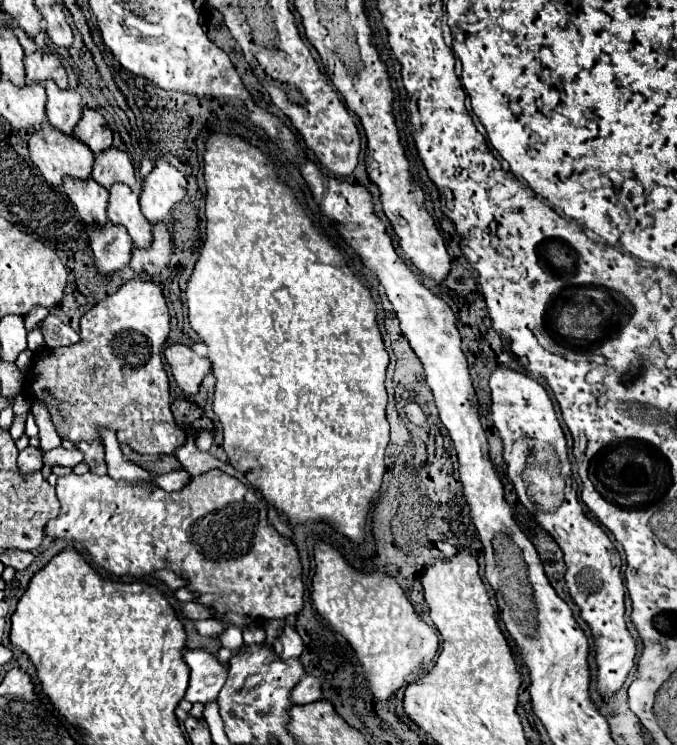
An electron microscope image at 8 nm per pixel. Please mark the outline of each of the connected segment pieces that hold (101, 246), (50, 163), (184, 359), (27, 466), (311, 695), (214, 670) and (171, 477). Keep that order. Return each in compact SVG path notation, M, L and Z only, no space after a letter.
M108 225L108 229L88 229L94 265L100 275L108 277L122 271L132 259L132 239L124 229Z
M52 125L40 127L30 137L28 149L30 149L32 163L40 169L40 173L44 175L44 179L50 185L54 185L54 187L60 187L64 183L64 177L86 181L92 175L92 169L94 169L94 153L82 141L76 141L74 137L64 137L64 135L56 133L56 129L52 129Z
M172 345L164 351L166 361L172 369L172 375L176 377L178 389L186 395L192 397L198 393L202 379L210 373L210 361L206 357L198 357L190 351L186 345Z
M26 447L18 455L18 473L28 477L42 469L42 451L36 447Z
M304 677L304 681L300 681L296 685L296 689L292 689L292 701L294 703L312 703L322 699L322 691L320 691L320 681L316 677Z
M184 651L184 661L190 667L190 683L186 689L186 701L190 703L206 703L218 697L228 667L218 663L216 657L212 657L206 651Z
M180 467L180 469L174 469L170 473L160 473L160 475L150 475L152 481L162 487L164 491L180 491L188 481L190 481L190 473Z

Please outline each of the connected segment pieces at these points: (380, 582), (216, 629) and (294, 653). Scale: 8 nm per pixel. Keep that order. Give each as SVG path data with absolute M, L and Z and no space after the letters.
M324 543L316 545L314 559L312 603L320 621L342 635L352 647L372 697L378 703L390 701L398 689L406 685L410 675L430 665L438 649L436 629L416 615L406 589L402 589L394 577L384 573L358 573L334 547Z
M194 620L194 625L197 632L203 636L221 635L225 629L220 623L208 620Z
M286 625L282 635L274 641L272 649L280 659L296 659L302 653L302 639L298 637L292 625Z

